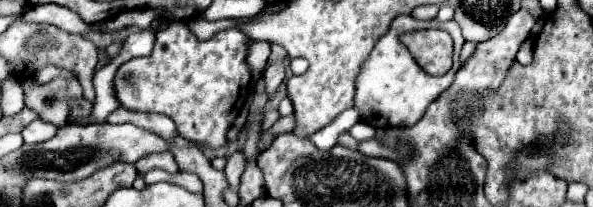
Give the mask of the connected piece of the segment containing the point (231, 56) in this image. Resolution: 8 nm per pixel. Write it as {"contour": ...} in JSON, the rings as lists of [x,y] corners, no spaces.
{"contour":[[[169,22],[169,26],[165,30],[157,32],[155,48],[149,56],[131,58],[129,62],[119,66],[115,80],[113,80],[117,100],[123,108],[133,110],[133,112],[165,114],[177,124],[177,130],[185,140],[189,140],[197,146],[207,146],[207,148],[217,150],[227,144],[227,132],[229,132],[231,124],[235,122],[235,118],[245,102],[245,94],[249,90],[251,74],[249,74],[249,68],[245,62],[247,40],[249,38],[239,28],[227,28],[227,30],[217,32],[213,38],[201,42],[187,28],[187,24]]]}

